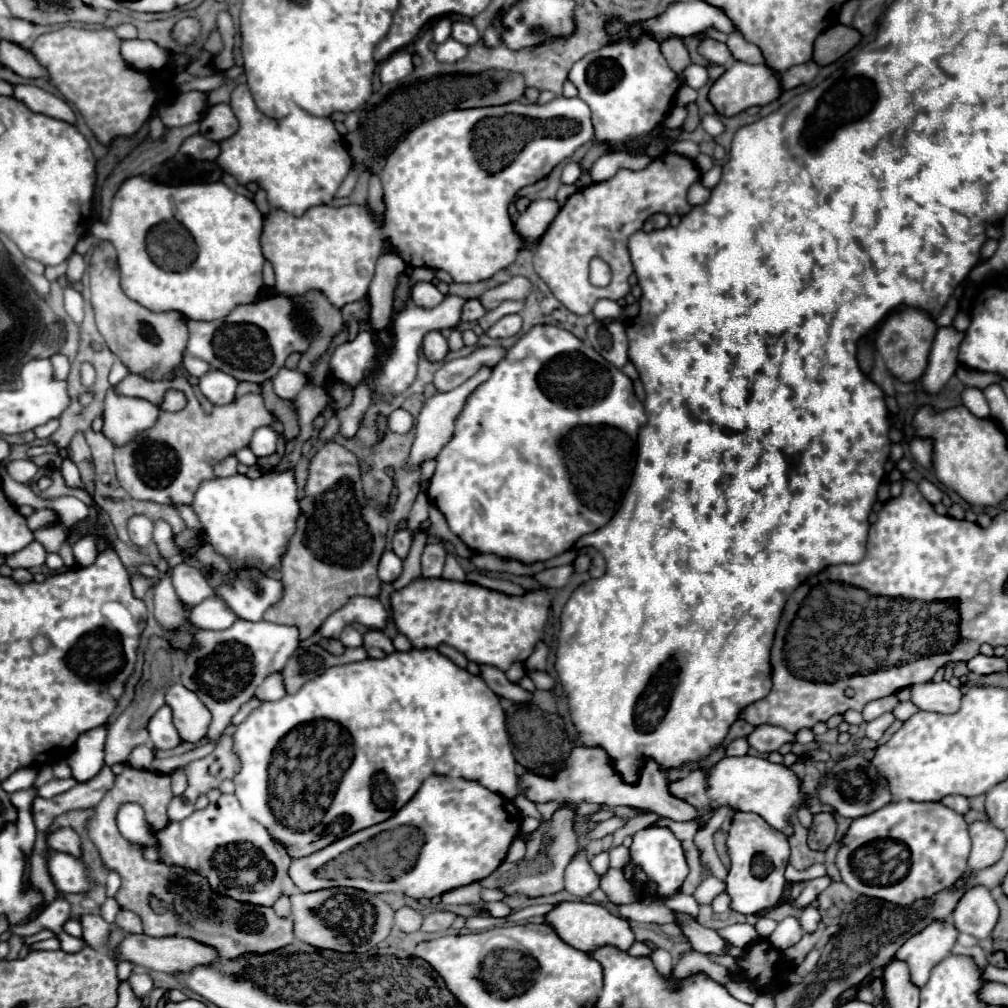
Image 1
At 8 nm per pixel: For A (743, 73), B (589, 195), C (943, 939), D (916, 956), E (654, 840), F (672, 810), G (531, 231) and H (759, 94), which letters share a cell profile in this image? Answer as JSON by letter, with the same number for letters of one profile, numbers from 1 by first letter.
{"A":1,"B":2,"C":3,"D":3,"E":4,"F":5,"G":6,"H":1}

